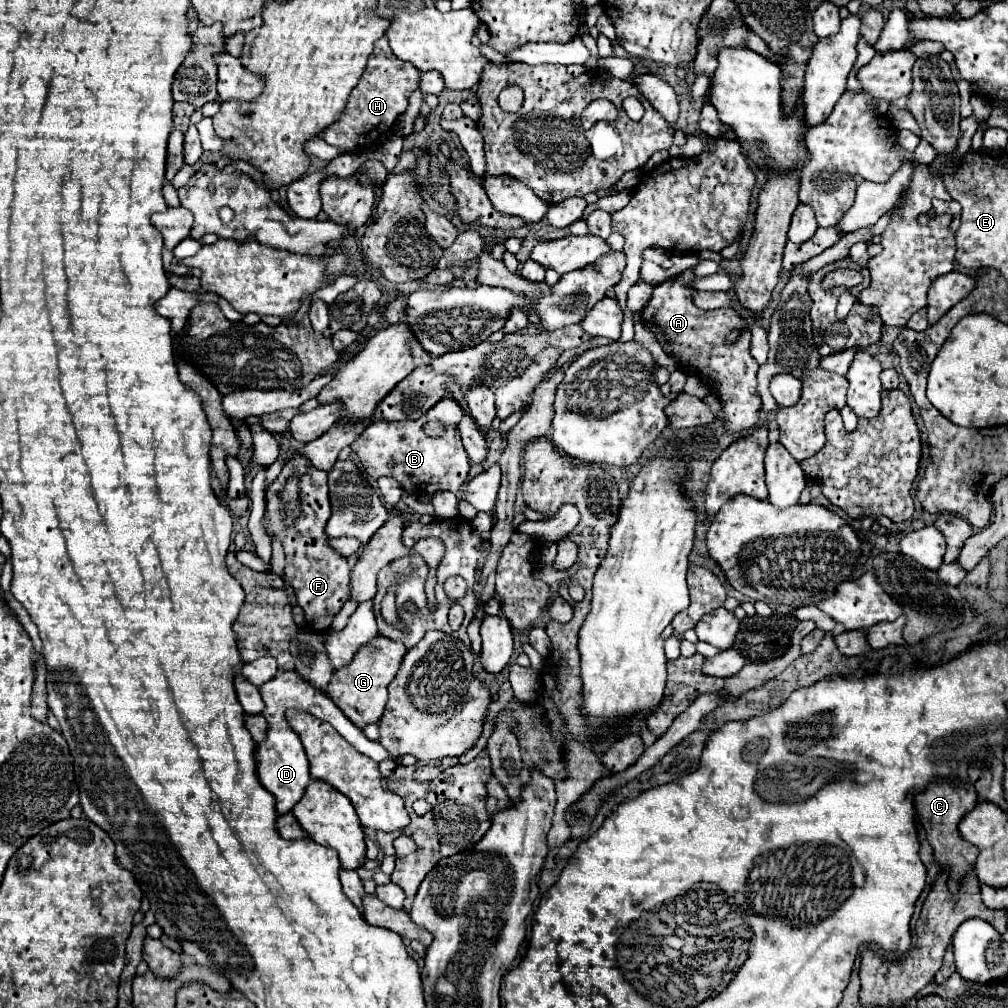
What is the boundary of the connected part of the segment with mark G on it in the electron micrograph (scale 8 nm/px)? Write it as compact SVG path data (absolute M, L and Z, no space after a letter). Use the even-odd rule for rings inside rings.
M378 635L368 645L358 649L358 653L354 655L352 663L346 669L336 671L334 677L330 679L330 693L328 693L330 699L360 729L364 729L370 723L378 723L382 719L382 713L386 709L386 699L388 699L386 687L394 679L404 653L406 653L406 647L402 645L402 641L390 641L382 635Z

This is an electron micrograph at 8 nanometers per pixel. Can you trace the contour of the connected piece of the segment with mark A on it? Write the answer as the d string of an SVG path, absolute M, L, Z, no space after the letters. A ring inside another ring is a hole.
M686 271L674 279L668 279L654 287L654 295L648 307L642 311L642 321L656 335L660 345L668 355L672 355L680 365L698 373L718 391L726 429L746 431L756 427L760 417L760 397L756 391L758 363L750 355L750 331L744 329L744 319L734 309L714 309L702 311L692 303L692 289L686 287L692 281L692 271ZM740 329L742 335L736 343L728 345L726 335Z

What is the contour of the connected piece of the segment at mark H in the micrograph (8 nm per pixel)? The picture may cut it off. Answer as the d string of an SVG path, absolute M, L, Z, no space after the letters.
M380 37L376 41L376 47L370 55L368 67L360 79L360 83L354 87L346 109L342 111L340 121L330 125L330 129L324 131L324 141L332 147L338 147L342 153L356 151L364 147L364 137L380 137L382 133L390 131L398 115L402 115L408 107L408 97L412 91L420 87L420 71L414 69L414 65L400 61L388 45L386 37Z

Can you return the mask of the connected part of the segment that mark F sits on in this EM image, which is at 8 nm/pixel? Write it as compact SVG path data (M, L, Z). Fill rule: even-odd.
M302 457L304 515L302 515L302 521L294 521L292 525L284 523L286 513L284 513L284 507L280 505L280 489L292 477L292 473L296 473L296 467L294 467L294 471L282 471L282 475L268 487L264 527L268 529L268 533L274 533L284 545L286 567L284 567L282 579L294 589L296 601L304 609L306 623L314 631L324 633L324 631L330 629L332 619L338 615L338 611L342 609L342 605L350 597L350 565L348 565L346 557L338 555L334 549L330 549L330 553L326 551L324 527L326 527L326 521L332 513L330 511L330 499L328 499L328 483L326 483L328 475L320 469L314 469L306 457Z

